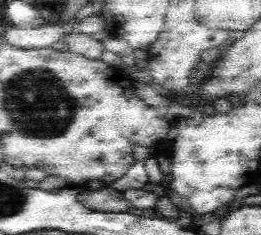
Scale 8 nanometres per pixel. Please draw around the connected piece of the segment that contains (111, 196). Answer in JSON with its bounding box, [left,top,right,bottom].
[77,186,133,212]

